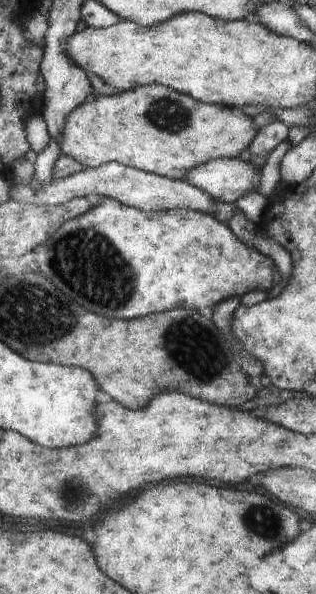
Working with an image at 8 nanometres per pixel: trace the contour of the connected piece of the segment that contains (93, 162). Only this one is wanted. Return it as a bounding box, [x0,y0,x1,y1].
[59,84,257,180]

